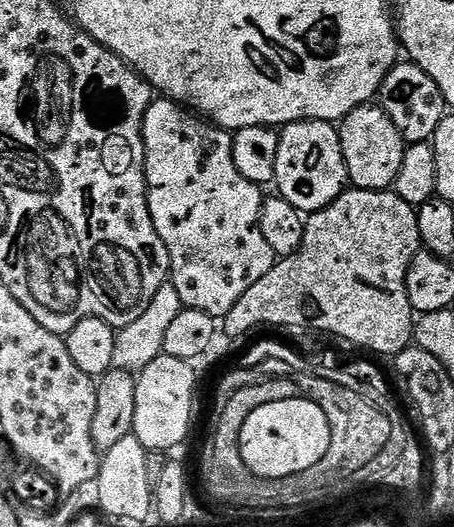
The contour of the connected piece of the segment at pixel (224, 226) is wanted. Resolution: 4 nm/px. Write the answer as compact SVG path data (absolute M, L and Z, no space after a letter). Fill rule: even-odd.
M158 97L151 102L142 122L142 140L144 141L144 153L146 154L148 209L152 213L152 221L156 225L156 233L160 233L160 237L170 254L169 282L173 283L176 293L180 293L183 308L208 313L215 321L225 320L226 314L238 304L240 297L244 297L244 293L248 293L248 289L252 289L252 285L256 285L256 281L260 281L260 277L264 277L264 273L271 271L276 262L272 245L268 245L268 241L264 241L264 233L260 233L260 225L258 224L264 202L263 188L259 184L248 181L248 177L244 177L240 173L240 169L236 169L236 161L232 157L234 137L231 132L207 121L205 118L195 117L185 106L175 103L172 99Z

